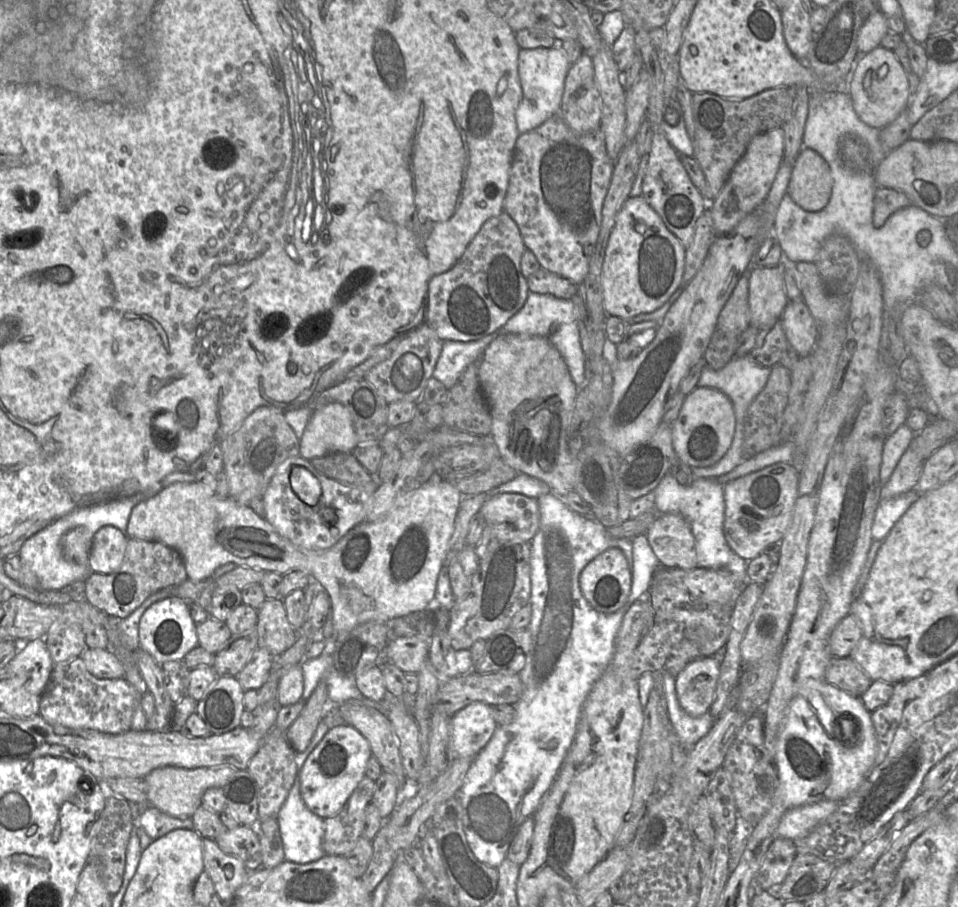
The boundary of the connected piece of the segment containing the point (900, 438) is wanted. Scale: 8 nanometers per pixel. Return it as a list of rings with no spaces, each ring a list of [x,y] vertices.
[[[903,424],[886,438],[880,466],[880,482],[882,486],[889,481],[899,460],[913,441],[915,434],[907,424]]]

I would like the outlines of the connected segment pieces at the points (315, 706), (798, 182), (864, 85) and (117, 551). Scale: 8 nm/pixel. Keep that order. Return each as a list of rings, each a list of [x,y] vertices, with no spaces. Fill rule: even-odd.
[[[319,681],[296,720],[285,731],[285,737],[295,752],[302,752],[323,719],[323,705],[327,701],[327,685]]]
[[[802,148],[792,165],[788,194],[802,209],[822,210],[832,194],[833,178],[826,160],[816,151]]]
[[[877,46],[857,63],[850,76],[848,93],[859,118],[867,125],[883,129],[904,110],[908,109],[912,95],[907,75],[893,50]]]
[[[104,526],[94,535],[88,566],[94,573],[110,574],[123,562],[127,535],[113,526]]]

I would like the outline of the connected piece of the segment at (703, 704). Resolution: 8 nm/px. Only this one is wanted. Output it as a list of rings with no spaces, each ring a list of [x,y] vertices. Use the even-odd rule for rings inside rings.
[[[704,657],[693,660],[677,675],[677,698],[690,716],[701,716],[709,711],[719,674],[719,658]]]

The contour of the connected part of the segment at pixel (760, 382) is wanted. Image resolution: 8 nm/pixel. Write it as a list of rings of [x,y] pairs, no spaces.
[[[747,354],[742,357],[735,357],[728,362],[724,367],[718,370],[711,369],[707,365],[704,366],[699,380],[697,382],[698,387],[714,388],[729,397],[732,401],[733,409],[735,413],[735,432],[730,446],[730,454],[734,455],[735,451],[742,450],[742,444],[744,440],[744,417],[750,403],[765,387],[769,378],[771,368],[764,367],[757,363],[753,358]]]

